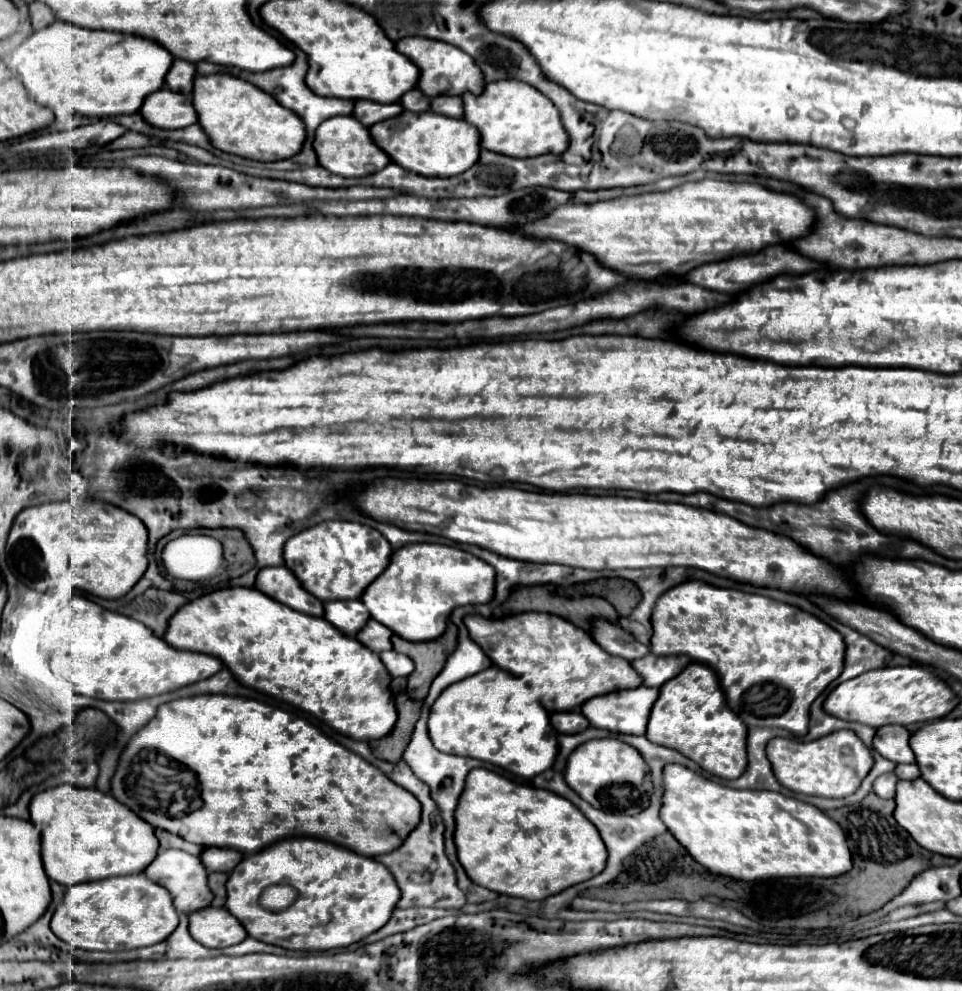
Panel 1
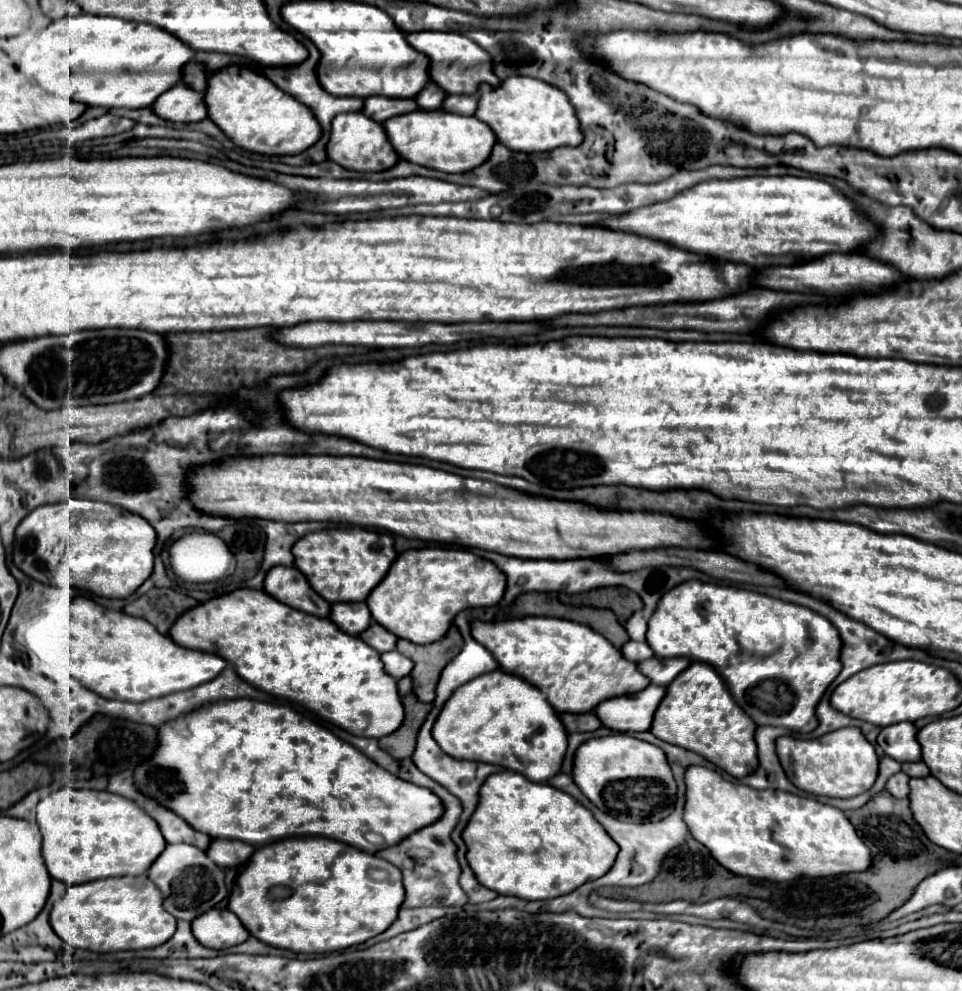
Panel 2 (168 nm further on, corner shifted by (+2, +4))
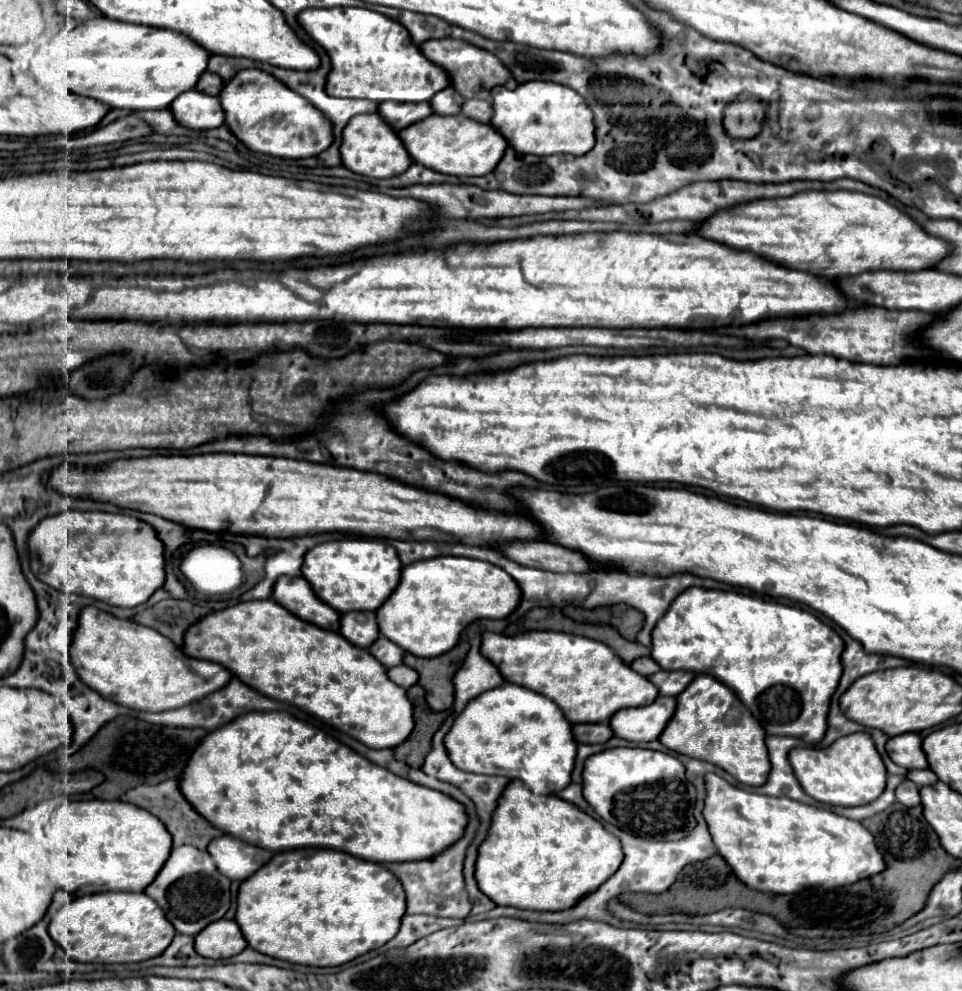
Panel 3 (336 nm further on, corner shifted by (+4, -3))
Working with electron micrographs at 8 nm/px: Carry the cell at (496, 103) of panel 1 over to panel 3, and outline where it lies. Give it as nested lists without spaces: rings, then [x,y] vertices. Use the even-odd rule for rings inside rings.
[[[529,81],[495,99],[491,125],[523,155],[585,155],[595,145],[593,113],[589,111],[587,101],[573,89],[549,81]]]

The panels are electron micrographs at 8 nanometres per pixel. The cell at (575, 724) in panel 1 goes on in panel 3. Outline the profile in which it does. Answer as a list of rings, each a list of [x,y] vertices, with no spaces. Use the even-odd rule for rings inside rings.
[[[607,723],[603,725],[573,725],[573,735],[577,743],[605,743],[611,739],[613,731]]]

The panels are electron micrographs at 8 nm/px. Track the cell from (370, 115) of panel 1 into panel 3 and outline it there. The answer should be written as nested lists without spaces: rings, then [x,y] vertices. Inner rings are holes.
[[[385,101],[379,105],[377,113],[387,121],[395,131],[401,131],[409,127],[415,121],[421,121],[429,117],[433,111],[429,103],[395,103],[395,101]]]

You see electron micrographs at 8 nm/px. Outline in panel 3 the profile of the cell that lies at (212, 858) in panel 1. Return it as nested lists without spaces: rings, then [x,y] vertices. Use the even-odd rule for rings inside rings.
[[[221,835],[211,841],[211,845],[207,845],[207,851],[211,853],[219,873],[231,881],[245,881],[273,857],[273,851],[259,849],[229,835]]]

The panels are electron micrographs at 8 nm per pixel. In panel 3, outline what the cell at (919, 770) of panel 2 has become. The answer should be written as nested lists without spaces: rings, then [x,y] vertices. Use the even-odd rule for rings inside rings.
[[[923,769],[923,771],[907,771],[907,779],[911,779],[915,785],[931,785],[937,781],[937,777],[929,771],[929,769]]]

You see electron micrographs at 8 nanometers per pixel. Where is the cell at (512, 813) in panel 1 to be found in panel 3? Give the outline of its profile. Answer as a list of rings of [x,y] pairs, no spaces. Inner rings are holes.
[[[509,781],[499,799],[499,809],[491,817],[487,837],[477,849],[475,879],[479,889],[487,893],[497,905],[511,905],[531,911],[561,911],[573,907],[581,897],[597,891],[621,865],[623,851],[615,835],[611,835],[597,819],[583,813],[573,803],[559,797],[539,797],[523,785],[523,781]]]

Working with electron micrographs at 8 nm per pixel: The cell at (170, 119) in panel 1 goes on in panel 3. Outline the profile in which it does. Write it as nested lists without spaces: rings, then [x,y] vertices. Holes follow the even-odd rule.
[[[195,89],[181,93],[169,105],[175,121],[189,129],[213,129],[223,125],[223,109],[217,97],[207,97]]]

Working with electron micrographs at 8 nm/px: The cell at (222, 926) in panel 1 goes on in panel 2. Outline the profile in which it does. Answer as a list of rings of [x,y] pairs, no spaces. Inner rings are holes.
[[[209,910],[191,922],[193,936],[207,948],[223,950],[249,938],[249,932],[231,910]]]

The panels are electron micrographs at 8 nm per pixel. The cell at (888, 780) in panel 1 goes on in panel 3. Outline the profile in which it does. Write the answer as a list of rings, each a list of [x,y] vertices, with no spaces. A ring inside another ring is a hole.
[[[905,779],[897,789],[895,789],[895,797],[901,805],[907,805],[907,807],[915,807],[919,805],[919,797],[917,797],[917,785],[909,779]]]

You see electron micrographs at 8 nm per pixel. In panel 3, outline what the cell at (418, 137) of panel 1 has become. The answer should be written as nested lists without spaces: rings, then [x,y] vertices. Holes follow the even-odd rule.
[[[431,115],[407,129],[399,131],[399,137],[411,155],[411,159],[427,169],[435,169],[437,173],[457,175],[457,177],[481,177],[495,169],[503,151],[507,149],[507,141],[499,135],[493,125],[477,123],[467,119],[465,115]]]

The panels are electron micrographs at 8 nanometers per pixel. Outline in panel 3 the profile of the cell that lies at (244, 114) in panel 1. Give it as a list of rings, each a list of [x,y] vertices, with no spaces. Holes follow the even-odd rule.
[[[239,71],[229,83],[225,83],[219,101],[225,111],[225,127],[255,153],[281,159],[315,157],[333,141],[331,123],[325,121],[323,113],[265,71]]]

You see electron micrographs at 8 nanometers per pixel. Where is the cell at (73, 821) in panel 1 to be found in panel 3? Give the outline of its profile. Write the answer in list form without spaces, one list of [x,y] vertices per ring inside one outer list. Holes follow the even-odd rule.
[[[65,799],[47,821],[47,839],[53,847],[51,879],[75,897],[99,891],[143,891],[171,853],[165,825],[125,801]]]

